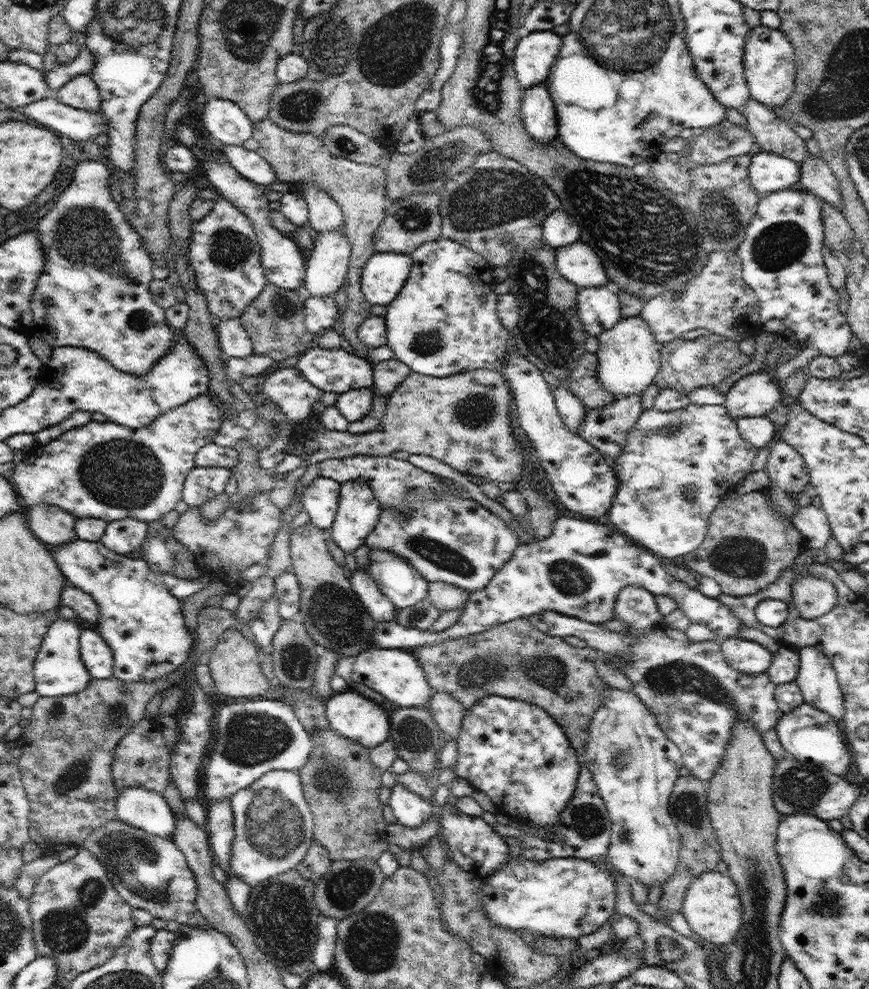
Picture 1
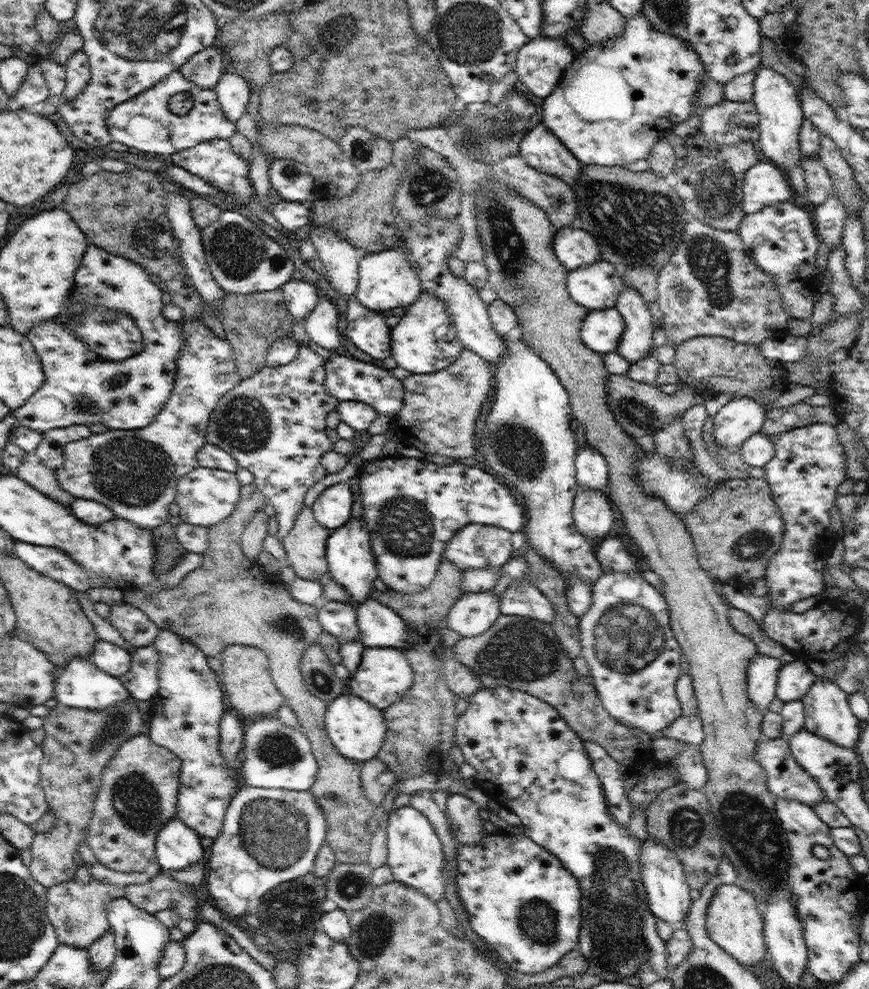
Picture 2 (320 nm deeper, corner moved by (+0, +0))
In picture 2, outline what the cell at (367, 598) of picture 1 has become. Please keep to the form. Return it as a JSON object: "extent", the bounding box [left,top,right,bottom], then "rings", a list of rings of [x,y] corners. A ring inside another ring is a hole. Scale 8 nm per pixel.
{"extent":[356,600,413,648],"rings":[[[373,600],[356,606],[357,625],[361,631],[359,640],[365,647],[400,648],[410,642],[413,632],[404,619],[386,605]]]}

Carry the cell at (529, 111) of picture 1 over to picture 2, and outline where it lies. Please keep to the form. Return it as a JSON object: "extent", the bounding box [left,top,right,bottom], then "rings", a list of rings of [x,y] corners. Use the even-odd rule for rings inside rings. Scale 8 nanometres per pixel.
{"extent":[519,121,583,182],"rings":[[[542,121],[521,140],[519,155],[528,166],[564,182],[578,180],[583,167]]]}

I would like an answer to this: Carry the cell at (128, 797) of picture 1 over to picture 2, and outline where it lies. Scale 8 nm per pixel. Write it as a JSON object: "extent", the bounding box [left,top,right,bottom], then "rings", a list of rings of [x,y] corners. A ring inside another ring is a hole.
{"extent":[156,817,207,871],"rings":[[[177,817],[166,823],[156,837],[156,864],[166,871],[184,870],[207,857],[201,837]]]}

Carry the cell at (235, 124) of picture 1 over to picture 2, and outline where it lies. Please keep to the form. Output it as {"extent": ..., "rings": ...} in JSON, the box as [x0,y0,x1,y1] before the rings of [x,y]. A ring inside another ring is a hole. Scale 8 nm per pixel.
{"extent":[213,70,251,124],"rings":[[[228,70],[224,71],[213,89],[222,107],[222,114],[236,124],[249,105],[251,91],[249,82],[236,71]]]}

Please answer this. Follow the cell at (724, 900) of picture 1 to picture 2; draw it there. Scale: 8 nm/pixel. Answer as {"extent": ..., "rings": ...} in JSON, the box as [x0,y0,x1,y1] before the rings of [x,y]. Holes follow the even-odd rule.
{"extent":[705,884,767,969],"rings":[[[737,884],[718,885],[708,905],[705,927],[713,942],[731,954],[740,964],[752,969],[767,951],[764,944],[763,916],[757,909],[757,898]]]}

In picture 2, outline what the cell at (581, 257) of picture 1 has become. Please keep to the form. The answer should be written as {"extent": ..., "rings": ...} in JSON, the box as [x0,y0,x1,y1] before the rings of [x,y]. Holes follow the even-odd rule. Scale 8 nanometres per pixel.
{"extent":[566,260,623,310],"rings":[[[607,260],[570,270],[566,286],[572,300],[588,310],[604,310],[615,306],[623,287],[622,274]]]}

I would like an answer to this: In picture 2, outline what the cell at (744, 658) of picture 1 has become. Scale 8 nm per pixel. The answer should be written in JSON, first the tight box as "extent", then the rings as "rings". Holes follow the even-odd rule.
{"extent":[747,652,784,716],"rings":[[[759,652],[750,661],[747,677],[747,693],[756,710],[764,716],[777,699],[777,676],[784,659],[768,657]]]}

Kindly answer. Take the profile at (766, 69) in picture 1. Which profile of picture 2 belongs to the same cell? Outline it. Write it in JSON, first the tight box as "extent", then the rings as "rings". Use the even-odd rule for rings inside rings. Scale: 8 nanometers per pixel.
{"extent":[753,65,805,172],"rings":[[[762,65],[754,79],[753,101],[759,112],[759,140],[757,148],[762,157],[772,161],[778,168],[787,172],[801,161],[800,131],[805,122],[798,88],[784,75]]]}

